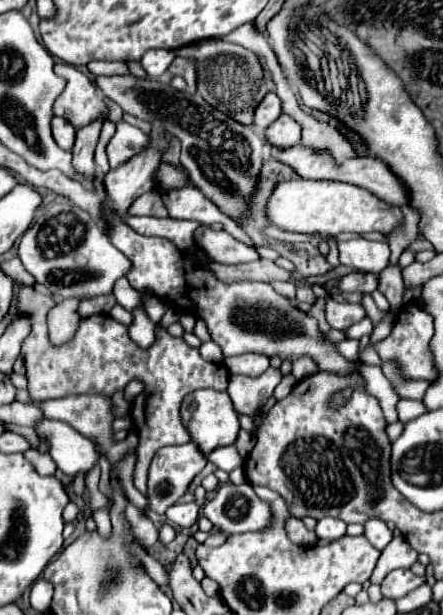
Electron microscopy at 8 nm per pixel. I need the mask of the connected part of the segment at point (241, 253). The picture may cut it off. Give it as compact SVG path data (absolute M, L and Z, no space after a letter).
M201 226L195 232L195 242L203 252L207 252L219 264L241 264L241 262L253 262L259 258L255 248L235 240L225 230L215 232L211 228Z

